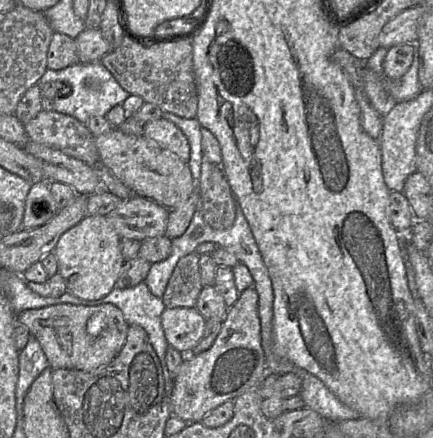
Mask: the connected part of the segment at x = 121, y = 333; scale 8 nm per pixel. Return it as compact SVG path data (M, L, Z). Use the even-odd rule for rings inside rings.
M58 304L18 312L16 321L36 337L53 370L73 369L86 372L109 364L118 355L126 342L130 326L121 310L112 304Z

